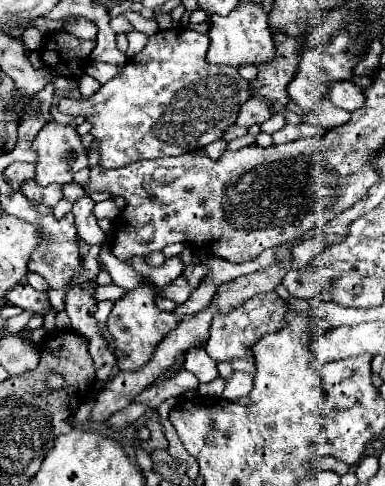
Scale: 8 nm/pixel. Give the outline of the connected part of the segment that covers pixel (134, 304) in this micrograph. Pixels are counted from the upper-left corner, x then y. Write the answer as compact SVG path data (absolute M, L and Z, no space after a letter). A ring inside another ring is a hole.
M144 281L140 287L136 287L134 291L126 291L124 297L114 301L114 307L108 315L108 331L114 337L114 345L116 345L116 357L118 357L118 367L122 371L134 371L140 369L146 361L148 355L152 355L152 347L156 347L156 343L160 343L160 339L172 331L172 327L176 327L178 319L172 317L170 313L164 313L156 307L154 299L156 299L158 291L150 281Z

